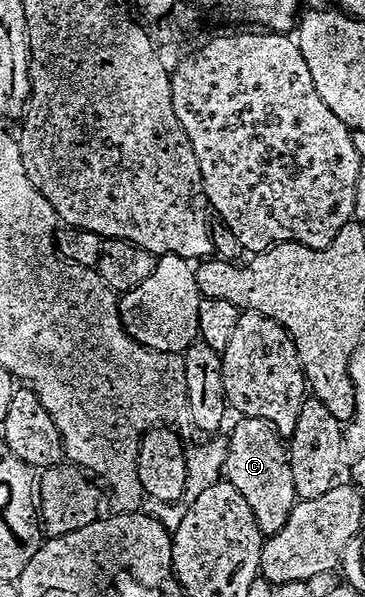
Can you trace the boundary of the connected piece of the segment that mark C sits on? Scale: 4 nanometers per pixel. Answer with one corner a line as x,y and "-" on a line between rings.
245,416
236,421
231,428
231,436
226,437
223,476
230,484
237,486
237,490
241,490
241,498
249,502
249,510
253,510
257,526
263,531
264,537
269,537
285,526
297,499
293,470
287,457
288,445
275,427
261,418

